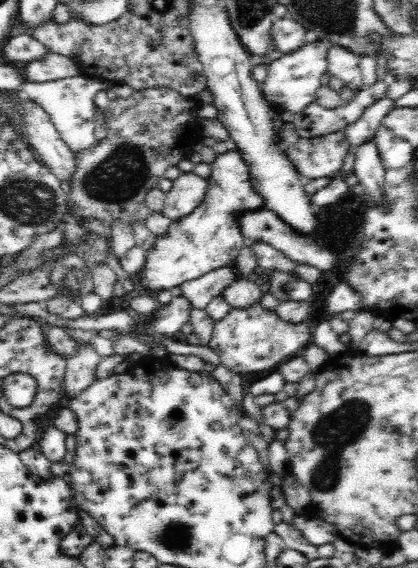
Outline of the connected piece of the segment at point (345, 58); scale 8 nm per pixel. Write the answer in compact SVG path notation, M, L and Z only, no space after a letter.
M334 45L327 49L328 72L340 78L352 91L359 91L363 86L359 55L343 46Z

